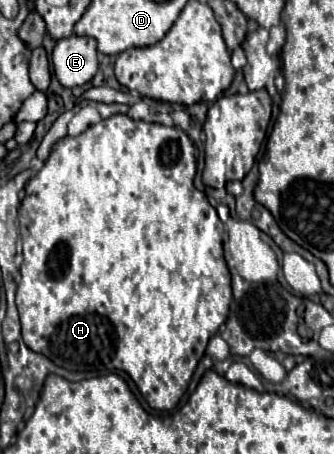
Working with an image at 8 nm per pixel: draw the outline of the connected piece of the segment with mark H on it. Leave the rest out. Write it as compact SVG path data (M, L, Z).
M113 115L97 125L91 125L77 137L63 137L47 157L43 169L27 181L25 197L19 207L19 231L23 243L23 263L21 263L21 283L17 285L17 309L23 327L23 341L29 349L47 355L55 365L69 371L87 371L95 375L125 371L139 387L145 401L159 411L171 411L177 407L179 399L187 391L189 379L205 353L207 341L225 323L229 303L231 303L231 273L227 267L225 279L225 259L221 232L224 224L217 211L211 207L205 193L197 191L193 185L195 177L195 155L193 143L187 133L179 127L165 127L159 123L133 121L127 115Z

